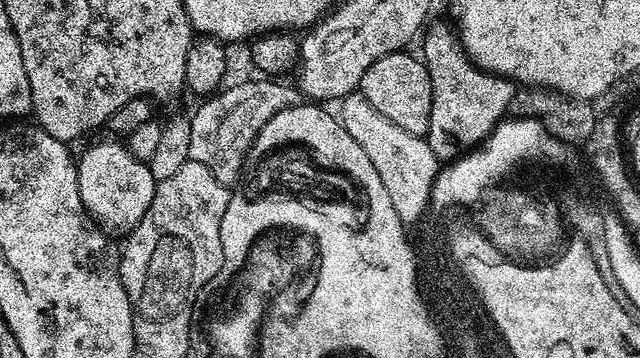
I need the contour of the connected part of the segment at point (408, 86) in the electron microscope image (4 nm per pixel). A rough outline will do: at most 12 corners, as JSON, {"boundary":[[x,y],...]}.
{"boundary":[[408,50],[379,57],[359,94],[387,121],[428,136],[433,86]]}

